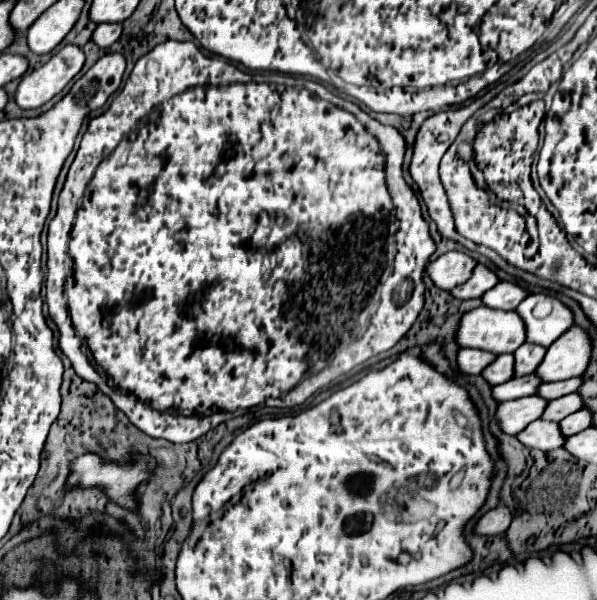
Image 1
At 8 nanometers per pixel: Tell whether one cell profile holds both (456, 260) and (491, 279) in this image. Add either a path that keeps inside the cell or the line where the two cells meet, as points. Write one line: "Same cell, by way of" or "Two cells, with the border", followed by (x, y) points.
Two cells, with the border (449, 290), (468, 280), (477, 264)

